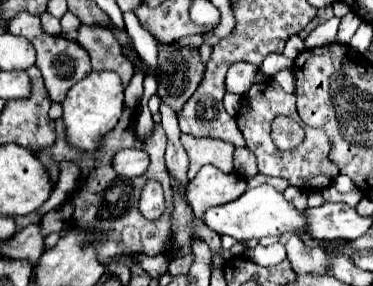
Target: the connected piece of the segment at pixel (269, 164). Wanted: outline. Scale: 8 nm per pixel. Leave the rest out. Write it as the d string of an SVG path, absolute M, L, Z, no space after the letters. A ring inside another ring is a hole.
M266 78L262 82L256 82L246 94L242 94L242 108L240 108L240 114L236 116L236 122L240 126L240 132L246 138L246 144L250 148L250 152L254 152L254 156L258 160L258 170L262 174L286 178L290 182L290 186L296 186L296 188L300 188L308 194L310 192L322 192L340 174L338 166L328 158L330 146L328 146L326 136L322 136L316 128L310 128L300 120L300 116L296 112L296 96L284 92L282 86L276 80ZM282 114L296 120L306 132L304 142L298 148L288 150L288 152L276 150L276 146L270 140L270 124L276 116L282 116Z

